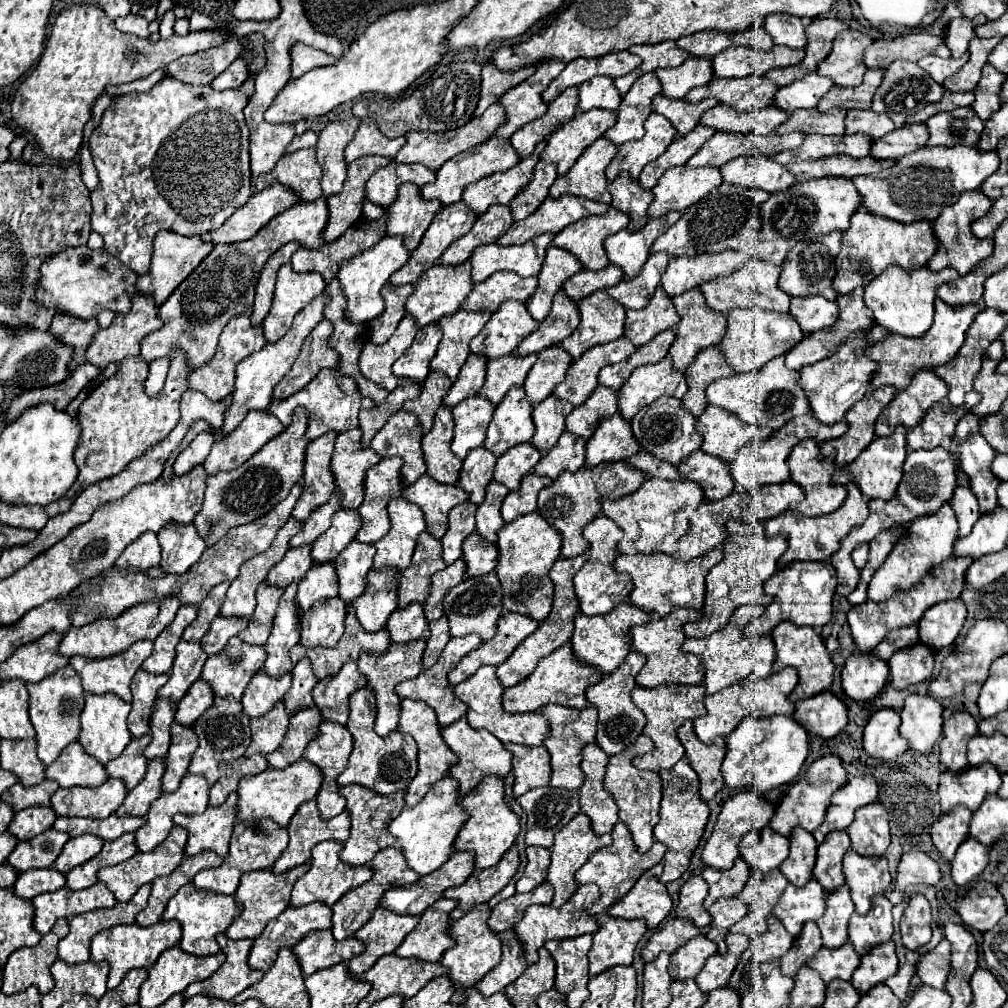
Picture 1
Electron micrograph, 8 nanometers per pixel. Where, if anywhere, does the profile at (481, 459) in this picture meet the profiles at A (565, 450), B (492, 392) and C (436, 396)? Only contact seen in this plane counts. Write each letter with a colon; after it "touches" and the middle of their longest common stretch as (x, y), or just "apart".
A: apart
B: apart
C: apart

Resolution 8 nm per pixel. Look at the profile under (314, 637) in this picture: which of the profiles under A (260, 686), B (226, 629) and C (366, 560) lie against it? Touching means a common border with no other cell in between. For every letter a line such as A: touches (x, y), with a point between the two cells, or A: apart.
A: apart
B: apart
C: touches (343, 601)

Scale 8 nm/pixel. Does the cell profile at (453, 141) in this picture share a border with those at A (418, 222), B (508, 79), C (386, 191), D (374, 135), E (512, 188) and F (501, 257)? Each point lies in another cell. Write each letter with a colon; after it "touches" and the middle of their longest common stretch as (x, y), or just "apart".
A: apart
B: touches (484, 110)
C: touches (416, 163)
D: touches (401, 147)
E: apart
F: apart

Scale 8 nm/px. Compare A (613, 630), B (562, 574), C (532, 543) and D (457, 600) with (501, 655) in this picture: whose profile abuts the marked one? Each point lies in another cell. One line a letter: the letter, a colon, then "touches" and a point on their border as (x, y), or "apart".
A: apart
B: touches (518, 645)
C: touches (523, 614)
D: touches (495, 629)

